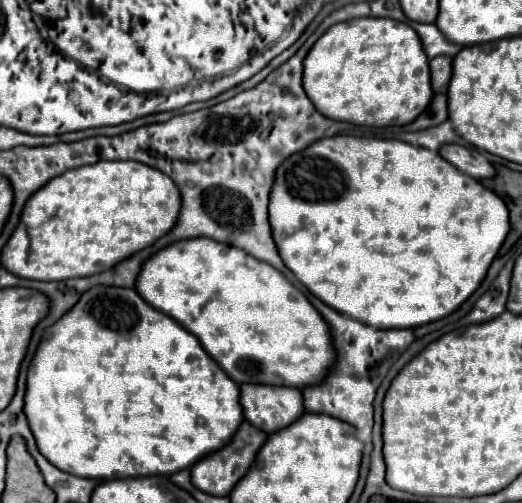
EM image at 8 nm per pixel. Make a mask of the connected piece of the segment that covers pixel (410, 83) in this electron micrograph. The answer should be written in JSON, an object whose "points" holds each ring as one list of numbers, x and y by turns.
{"points":[[363,17,343,21,329,27,311,47,303,61,303,89,315,109,335,121,347,121,353,125,387,127,407,125,417,119,429,105,433,91,429,81,429,59,423,53,417,33,401,21,383,17]]}

